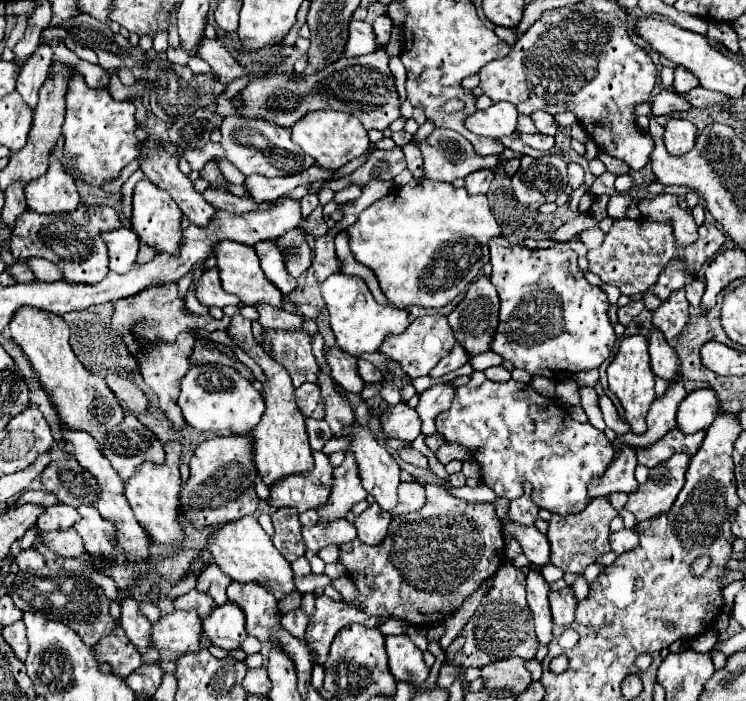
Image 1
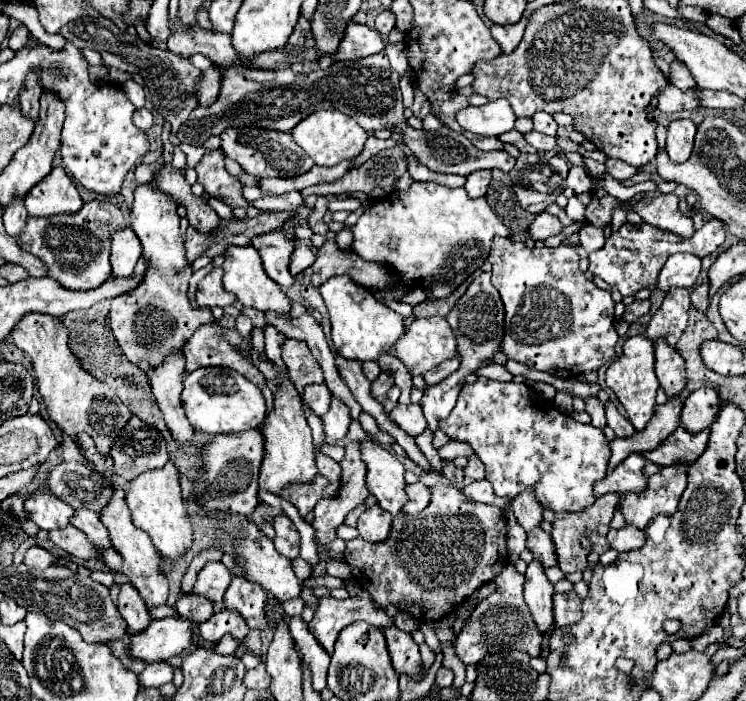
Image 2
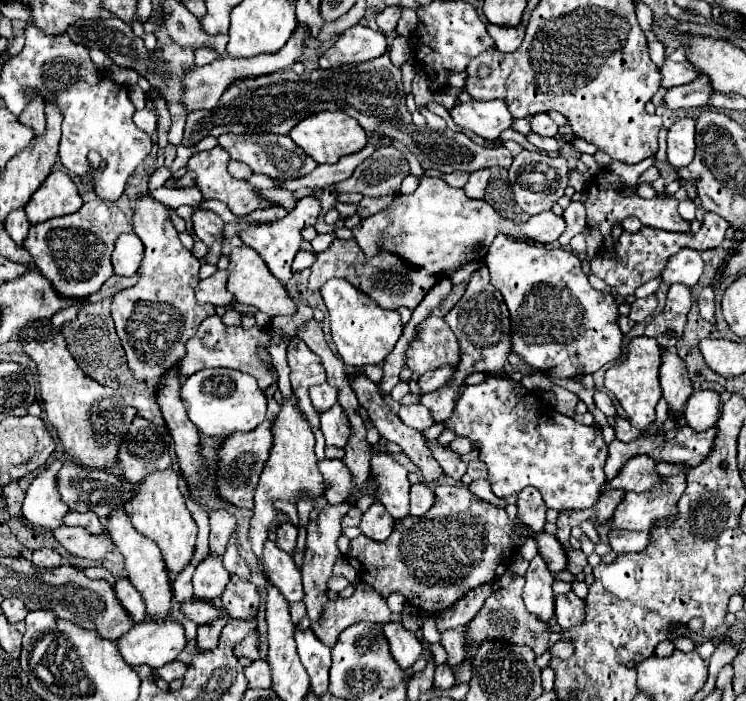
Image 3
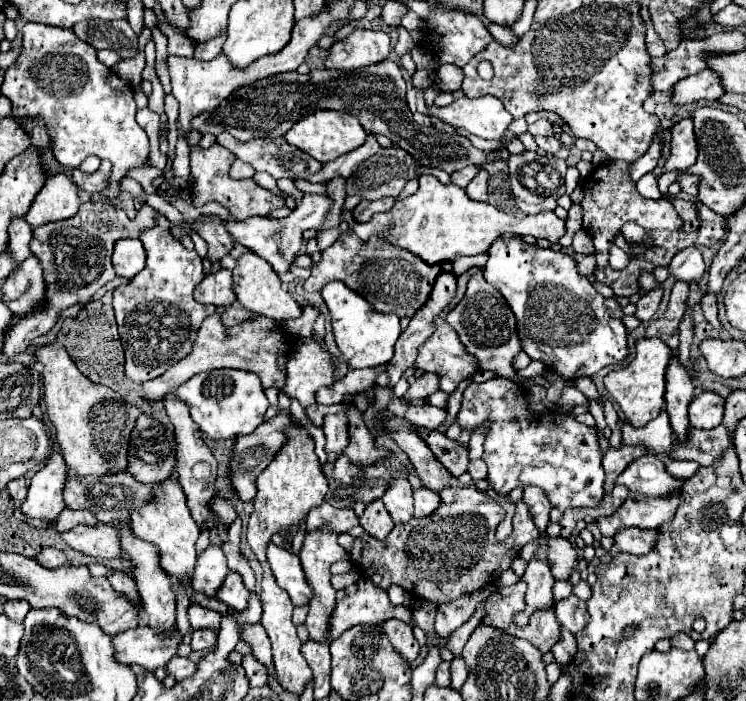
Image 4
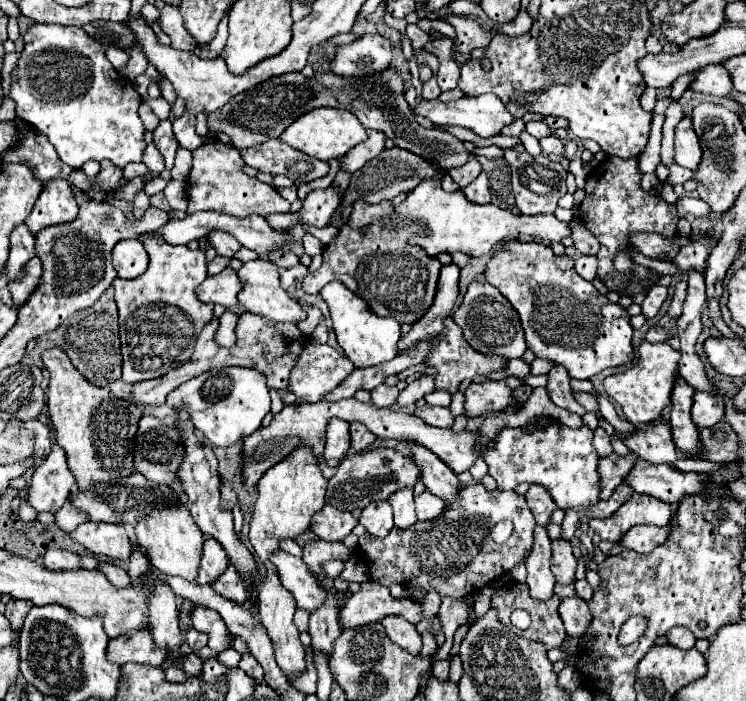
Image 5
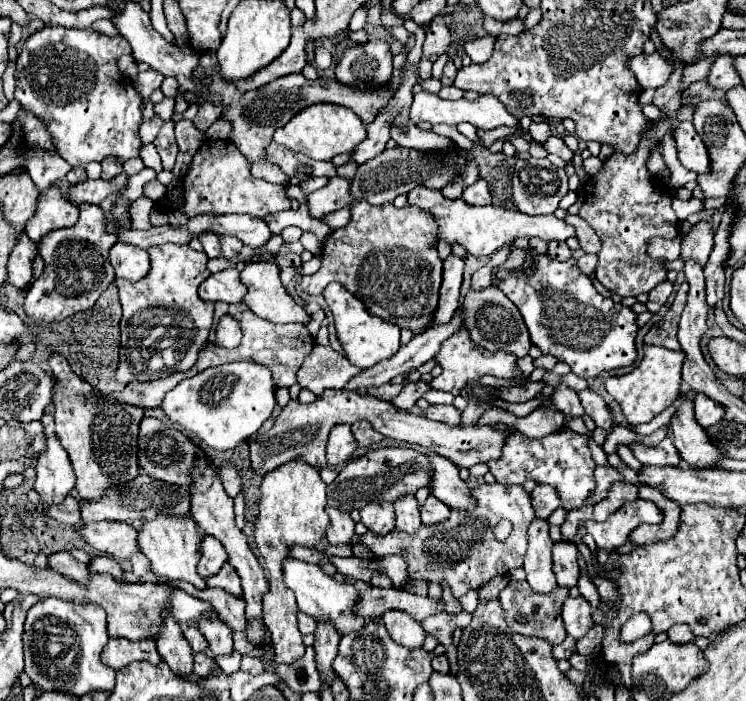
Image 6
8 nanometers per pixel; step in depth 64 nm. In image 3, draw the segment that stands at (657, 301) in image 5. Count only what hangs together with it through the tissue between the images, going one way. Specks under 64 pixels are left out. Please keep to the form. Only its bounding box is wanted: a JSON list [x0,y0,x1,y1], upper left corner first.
[628,296,656,322]

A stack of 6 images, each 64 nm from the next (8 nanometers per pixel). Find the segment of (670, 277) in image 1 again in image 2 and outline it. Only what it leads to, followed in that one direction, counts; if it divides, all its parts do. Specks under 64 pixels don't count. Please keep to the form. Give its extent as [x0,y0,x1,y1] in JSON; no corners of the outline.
[656,254,700,292]

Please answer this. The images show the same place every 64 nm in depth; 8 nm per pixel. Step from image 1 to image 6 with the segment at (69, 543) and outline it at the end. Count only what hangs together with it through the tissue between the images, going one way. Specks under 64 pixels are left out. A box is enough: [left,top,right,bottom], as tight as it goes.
[80,522,138,562]

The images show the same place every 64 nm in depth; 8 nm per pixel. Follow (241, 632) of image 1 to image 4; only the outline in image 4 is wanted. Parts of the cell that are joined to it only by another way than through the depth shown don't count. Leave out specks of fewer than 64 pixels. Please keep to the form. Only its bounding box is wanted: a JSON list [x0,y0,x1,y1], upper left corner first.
[192,628,218,650]

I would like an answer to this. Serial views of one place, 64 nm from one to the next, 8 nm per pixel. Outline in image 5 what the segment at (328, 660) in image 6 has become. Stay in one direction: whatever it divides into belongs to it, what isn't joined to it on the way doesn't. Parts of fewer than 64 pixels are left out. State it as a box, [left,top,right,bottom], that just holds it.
[308,600,340,654]

